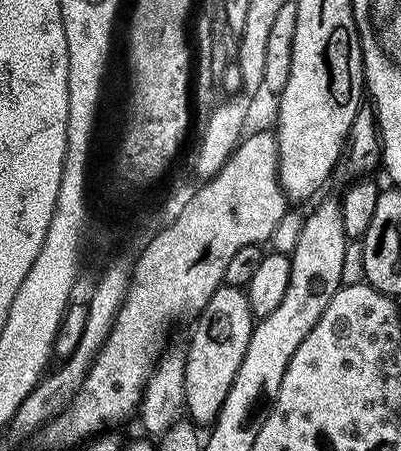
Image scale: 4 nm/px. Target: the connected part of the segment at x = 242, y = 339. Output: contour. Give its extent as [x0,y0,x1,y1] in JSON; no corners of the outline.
[184,285,254,425]

